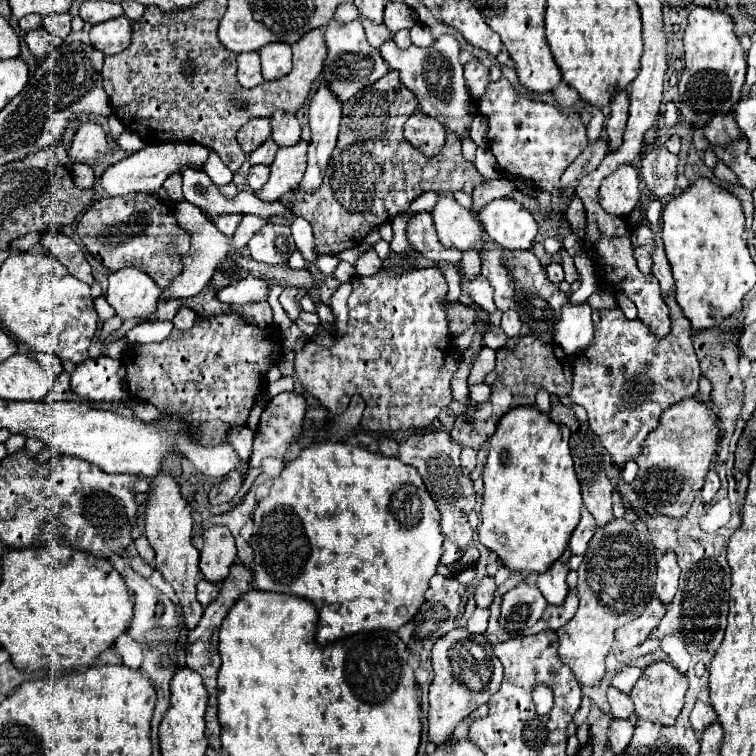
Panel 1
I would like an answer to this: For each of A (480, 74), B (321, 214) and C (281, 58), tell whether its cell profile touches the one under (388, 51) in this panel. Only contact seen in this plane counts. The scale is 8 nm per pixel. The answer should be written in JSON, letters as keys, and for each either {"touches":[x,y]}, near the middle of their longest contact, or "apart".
{"A":{"touches":[465,82]},"B":{"touches":[406,86]},"C":"apart"}

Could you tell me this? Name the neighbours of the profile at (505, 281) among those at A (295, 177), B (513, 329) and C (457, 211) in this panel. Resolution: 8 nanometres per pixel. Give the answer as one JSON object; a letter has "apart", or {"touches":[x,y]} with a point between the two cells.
{"A":"apart","B":{"touches":[516,312]},"C":{"touches":[486,248]}}

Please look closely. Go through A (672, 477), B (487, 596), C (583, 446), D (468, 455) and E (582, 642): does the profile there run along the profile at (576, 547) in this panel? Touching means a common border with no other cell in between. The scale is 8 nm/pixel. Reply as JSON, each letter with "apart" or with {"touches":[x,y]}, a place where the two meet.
{"A":"apart","B":"apart","C":{"touches":[591,515]},"D":"apart","E":{"touches":[589,540]}}

